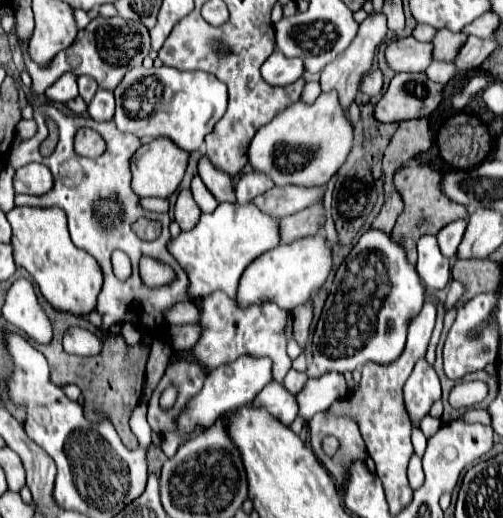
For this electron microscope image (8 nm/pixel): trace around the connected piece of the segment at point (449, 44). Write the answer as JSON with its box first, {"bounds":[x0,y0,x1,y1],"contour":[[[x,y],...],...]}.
{"bounds":[431,30,467,60],"contour":[[[439,30],[437,36],[431,40],[433,44],[433,60],[453,60],[457,56],[459,48],[465,44],[467,36],[461,32],[449,32],[449,30]]]}

